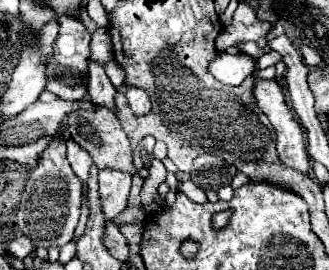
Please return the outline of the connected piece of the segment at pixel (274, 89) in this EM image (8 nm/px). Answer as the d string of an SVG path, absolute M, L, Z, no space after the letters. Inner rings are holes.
M256 78L256 100L260 110L270 118L270 122L276 128L278 136L278 158L284 162L284 166L298 170L300 174L310 174L310 156L306 150L306 134L300 126L296 114L288 108L286 96L276 80L258 80Z

